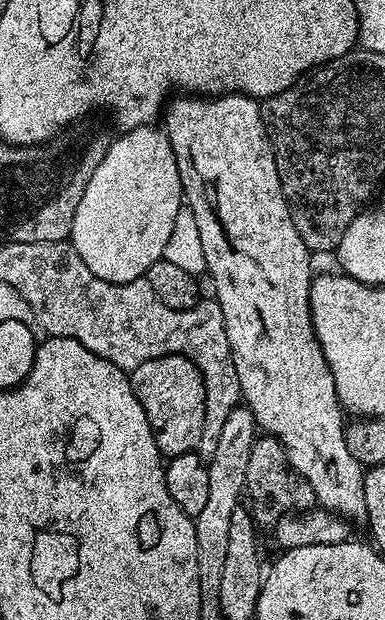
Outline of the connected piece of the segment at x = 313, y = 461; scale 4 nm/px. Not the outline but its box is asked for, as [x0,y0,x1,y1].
[163,92,366,522]

